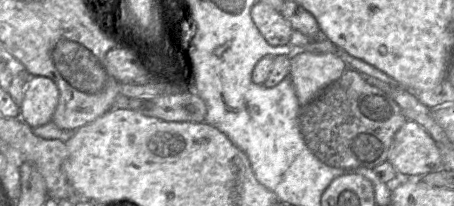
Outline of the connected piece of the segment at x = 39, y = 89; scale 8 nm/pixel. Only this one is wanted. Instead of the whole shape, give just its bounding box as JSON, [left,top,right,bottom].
[20,76,59,129]

